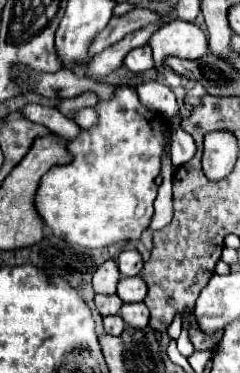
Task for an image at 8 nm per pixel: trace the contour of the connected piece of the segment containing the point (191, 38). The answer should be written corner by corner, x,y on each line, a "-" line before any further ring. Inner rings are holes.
172,20
164,24
150,36
148,44
154,54
154,67
159,73
165,70
168,56
200,58
208,52
206,34
196,24
184,20

